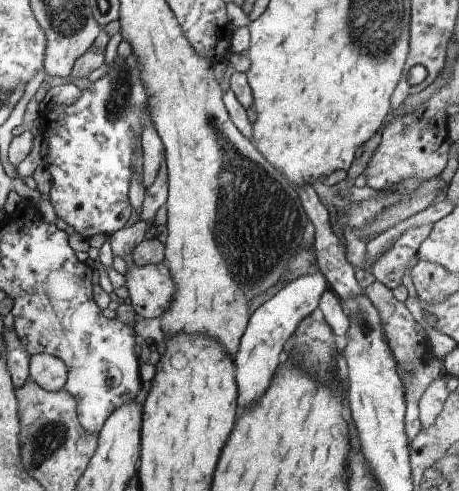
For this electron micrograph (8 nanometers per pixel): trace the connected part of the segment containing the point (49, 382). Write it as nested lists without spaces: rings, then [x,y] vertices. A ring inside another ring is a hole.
[[[35,353],[30,360],[30,380],[47,391],[61,391],[69,378],[67,365],[49,353]]]

